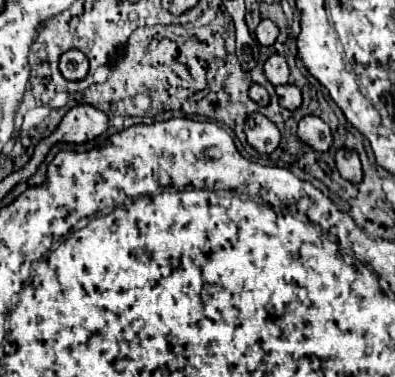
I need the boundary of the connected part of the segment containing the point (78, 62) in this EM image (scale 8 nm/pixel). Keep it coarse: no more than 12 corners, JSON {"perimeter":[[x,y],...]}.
{"perimeter":[[68,50],[60,58],[66,80],[84,80],[88,58],[80,50]]}

